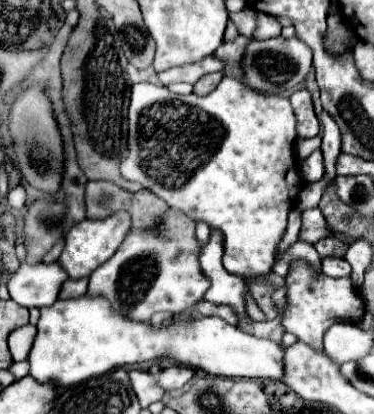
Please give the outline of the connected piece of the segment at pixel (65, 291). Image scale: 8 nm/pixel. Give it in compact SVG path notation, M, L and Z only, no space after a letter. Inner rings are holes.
M67 279L59 291L59 299L77 299L85 295L85 291L87 291L87 279L79 279L79 281Z

